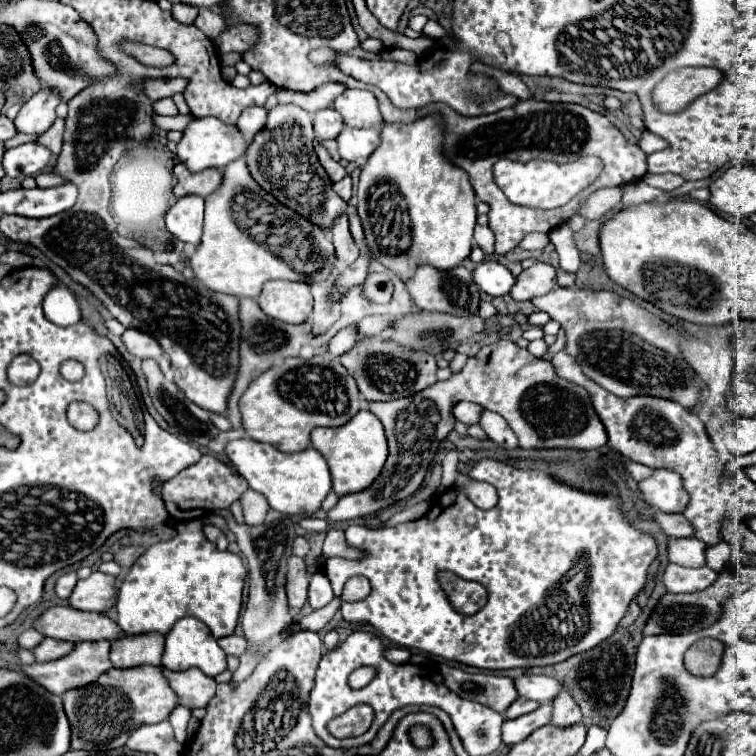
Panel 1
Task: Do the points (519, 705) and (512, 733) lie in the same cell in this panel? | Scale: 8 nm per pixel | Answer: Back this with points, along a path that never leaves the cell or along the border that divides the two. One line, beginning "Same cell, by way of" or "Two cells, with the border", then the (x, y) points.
Two cells, with the border (504, 719), (518, 718), (523, 716), (523, 714), (533, 712), (542, 703)

